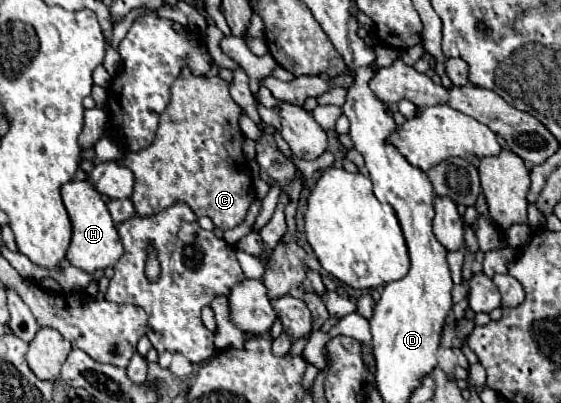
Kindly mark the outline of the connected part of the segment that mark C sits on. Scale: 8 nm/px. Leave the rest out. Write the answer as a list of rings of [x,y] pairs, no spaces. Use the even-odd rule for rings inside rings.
[[[183,72],[171,88],[171,104],[161,116],[153,144],[127,154],[123,160],[135,176],[131,194],[135,216],[147,218],[175,200],[183,200],[197,216],[209,216],[221,230],[239,226],[255,200],[251,170],[241,150],[239,114],[241,108],[233,102],[227,82],[219,76],[205,78]]]

